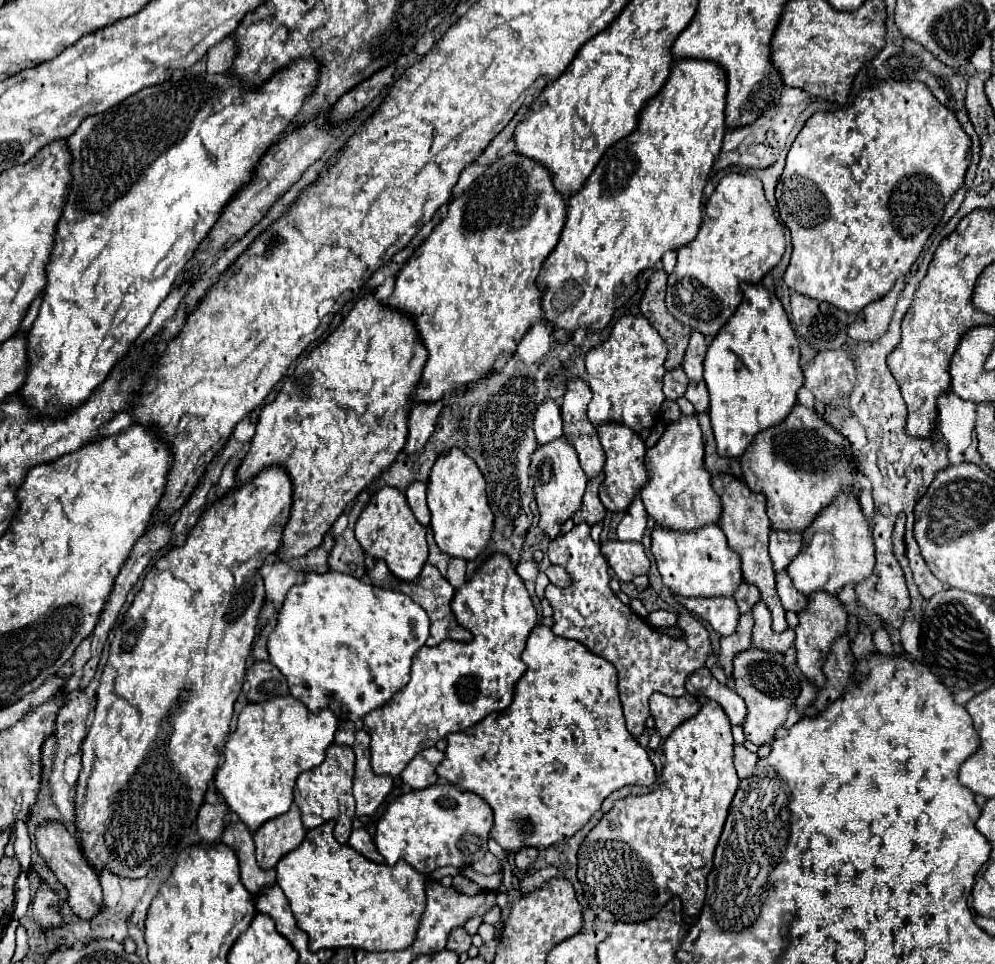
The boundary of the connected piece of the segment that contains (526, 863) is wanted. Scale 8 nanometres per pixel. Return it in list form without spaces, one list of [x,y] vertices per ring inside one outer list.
[[[531,847],[525,849],[525,851],[519,851],[515,855],[515,865],[519,869],[527,869],[527,867],[531,867],[537,861],[537,855],[539,855],[539,851],[537,849],[531,849]]]

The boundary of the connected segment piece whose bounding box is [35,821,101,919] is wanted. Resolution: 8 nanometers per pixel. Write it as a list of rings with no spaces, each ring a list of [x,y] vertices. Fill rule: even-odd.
[[[43,821],[35,829],[35,847],[39,857],[49,865],[55,877],[65,885],[69,893],[69,905],[75,911],[75,915],[81,919],[91,919],[101,905],[101,885],[99,885],[99,875],[85,861],[81,849],[77,847],[75,837],[67,831],[67,827],[61,821]]]

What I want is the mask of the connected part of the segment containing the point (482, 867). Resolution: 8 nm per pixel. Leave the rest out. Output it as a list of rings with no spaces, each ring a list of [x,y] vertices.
[[[487,853],[483,859],[479,859],[477,863],[473,863],[473,869],[477,873],[483,873],[483,875],[491,875],[491,873],[497,873],[501,869],[501,861],[497,857],[493,857],[491,853]]]

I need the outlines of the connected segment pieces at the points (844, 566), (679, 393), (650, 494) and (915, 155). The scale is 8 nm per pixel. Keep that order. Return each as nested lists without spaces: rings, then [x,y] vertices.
[[[839,495],[837,501],[831,503],[823,513],[819,513],[815,523],[805,529],[801,555],[793,559],[793,563],[787,569],[787,575],[791,577],[793,587],[805,597],[811,597],[819,591],[837,597],[837,593],[847,583],[855,585],[865,581],[873,571],[873,563],[875,547],[869,523],[865,521],[859,503],[853,497]]]
[[[683,367],[667,371],[663,377],[663,393],[669,401],[677,401],[679,397],[683,397],[687,391],[687,385],[689,385],[689,379],[687,379]]]
[[[693,415],[673,421],[657,445],[647,451],[645,465],[649,467],[651,481],[641,489],[641,499],[647,515],[653,517],[657,525],[673,531],[693,531],[719,521],[721,501],[711,487],[711,475],[705,469],[703,457],[701,427]]]
[[[877,81],[871,87],[863,89],[857,95],[853,105],[841,107],[833,113],[815,113],[813,117],[809,117],[805,127],[801,129],[801,133],[797,135],[795,143],[791,145],[791,149],[787,153],[787,165],[785,165],[785,171],[777,183],[777,193],[775,193],[779,217],[789,227],[791,243],[793,243],[791,263],[789,263],[785,277],[783,277],[785,283],[789,285],[789,289],[793,289],[805,297],[831,303],[833,307],[843,309],[847,313],[861,313],[869,303],[875,303],[881,297],[885,297],[893,289],[897,279],[905,277],[911,271],[911,267],[917,261],[917,257],[921,255],[927,239],[933,235],[935,227],[941,223],[945,205],[963,187],[965,171],[971,163],[969,147],[971,147],[971,139],[961,129],[957,117],[935,99],[935,95],[929,91],[929,87],[925,83],[919,83],[919,81],[913,81],[913,83]]]

